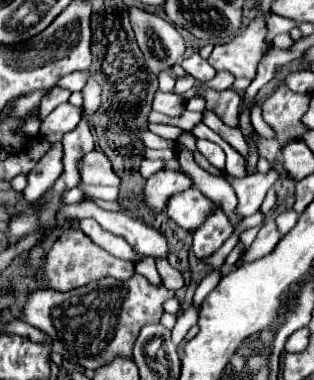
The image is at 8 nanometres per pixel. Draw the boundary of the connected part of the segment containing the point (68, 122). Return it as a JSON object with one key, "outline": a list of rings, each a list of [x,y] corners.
{"outline":[[[62,103],[58,105],[44,121],[42,121],[42,127],[40,127],[40,135],[50,141],[50,143],[56,143],[62,139],[64,133],[72,131],[82,119],[82,111],[80,107],[74,107],[70,103]]]}

